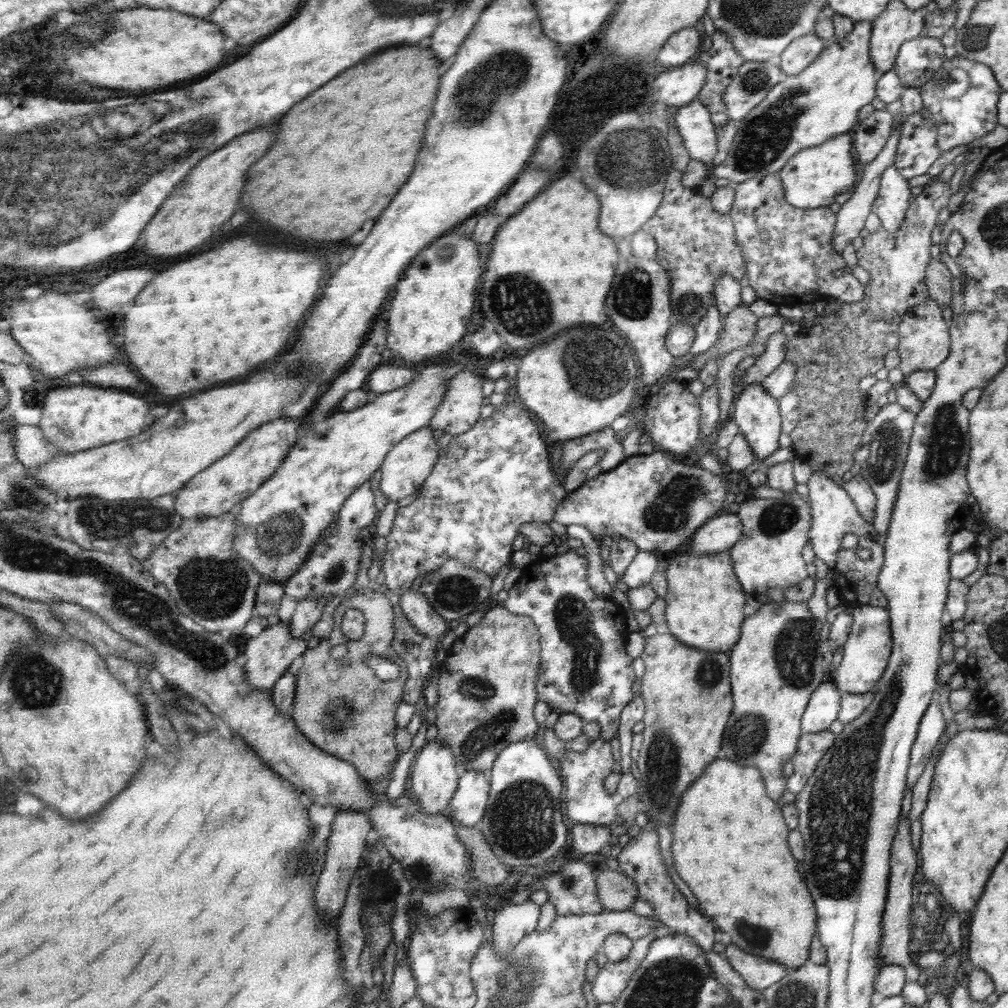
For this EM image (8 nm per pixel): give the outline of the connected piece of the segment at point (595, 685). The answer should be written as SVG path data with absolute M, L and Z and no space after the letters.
M572 550L556 554L546 561L532 563L522 572L515 586L509 591L509 599L503 606L511 612L530 616L541 629L542 663L538 692L541 700L555 708L557 712L576 713L588 723L602 725L602 739L611 741L620 734L622 712L634 700L634 684L638 680L634 659L626 652L630 638L627 611L613 601L602 598L589 581L590 557L583 550Z

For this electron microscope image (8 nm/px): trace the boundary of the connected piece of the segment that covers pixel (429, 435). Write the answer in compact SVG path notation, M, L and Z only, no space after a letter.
M424 427L421 431L414 432L400 444L393 448L387 456L385 466L381 468L381 490L390 501L398 502L406 496L418 493L425 486L426 481L433 474L438 461L441 458L442 446L436 436L434 428Z

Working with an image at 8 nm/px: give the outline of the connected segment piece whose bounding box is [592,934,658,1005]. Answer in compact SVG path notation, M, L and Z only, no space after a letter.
M650 934L646 938L637 940L632 954L626 960L617 963L609 961L604 965L592 984L592 992L600 1005L615 1004L622 998L630 981L645 962L656 939L658 936Z

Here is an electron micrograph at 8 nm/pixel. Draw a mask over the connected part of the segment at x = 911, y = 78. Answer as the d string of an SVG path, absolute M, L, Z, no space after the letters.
M920 35L902 42L895 62L895 72L905 87L919 88L944 64L945 46L938 38Z

